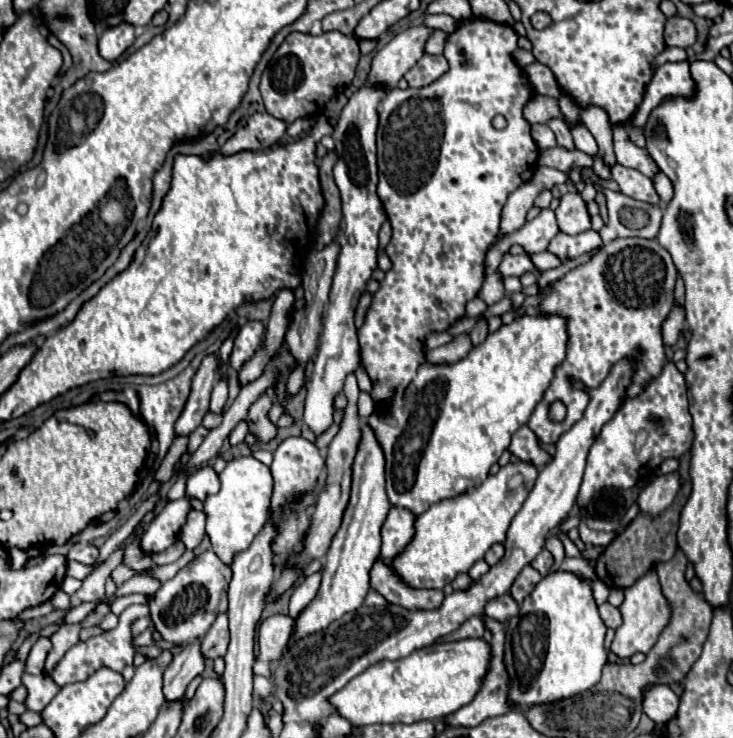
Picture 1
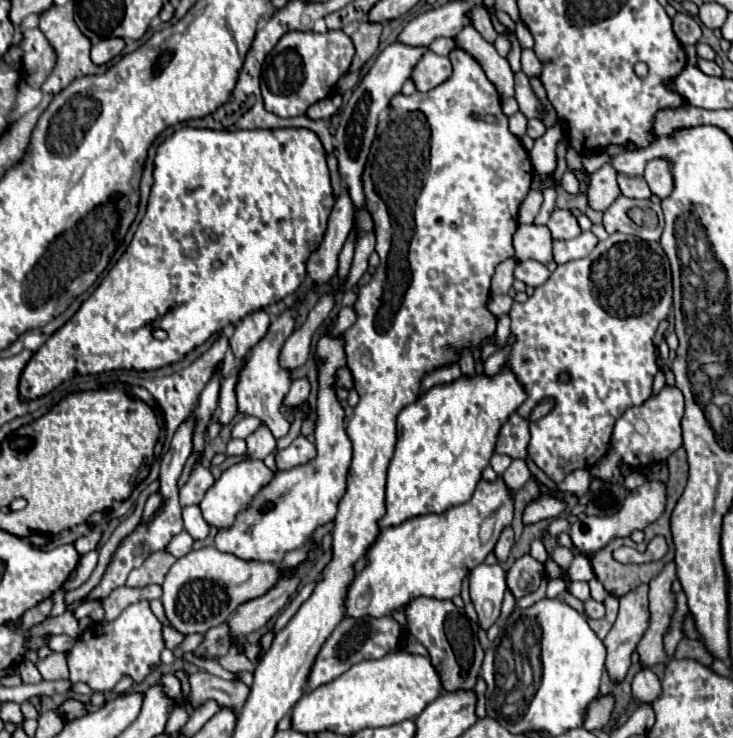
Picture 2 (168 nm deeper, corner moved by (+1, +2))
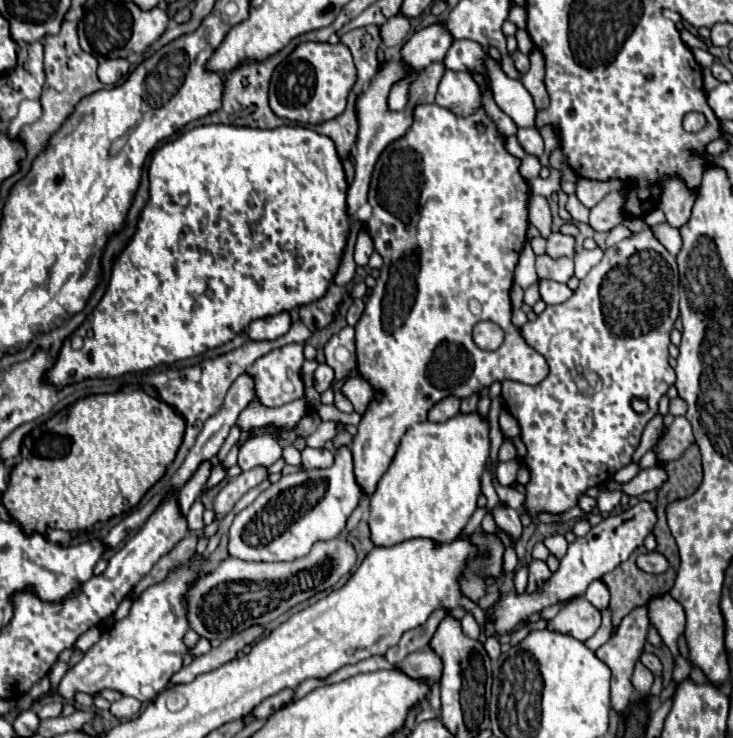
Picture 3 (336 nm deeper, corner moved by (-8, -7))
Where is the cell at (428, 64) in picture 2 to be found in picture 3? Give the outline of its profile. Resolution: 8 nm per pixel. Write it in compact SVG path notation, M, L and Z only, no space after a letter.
M446 69L438 93L436 105L450 109L458 117L466 117L482 109L482 91L480 85L472 79L470 73L452 73Z

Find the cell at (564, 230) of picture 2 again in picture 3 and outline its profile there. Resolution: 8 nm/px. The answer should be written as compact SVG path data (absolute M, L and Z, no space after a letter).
M552 233L546 241L546 255L552 259L572 257L574 255L574 237L568 237L562 233Z

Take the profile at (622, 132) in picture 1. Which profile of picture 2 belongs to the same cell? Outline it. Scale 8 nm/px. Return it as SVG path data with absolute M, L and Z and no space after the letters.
M649 160L643 178L649 184L651 192L659 198L667 198L671 194L671 166L667 164L667 160Z

